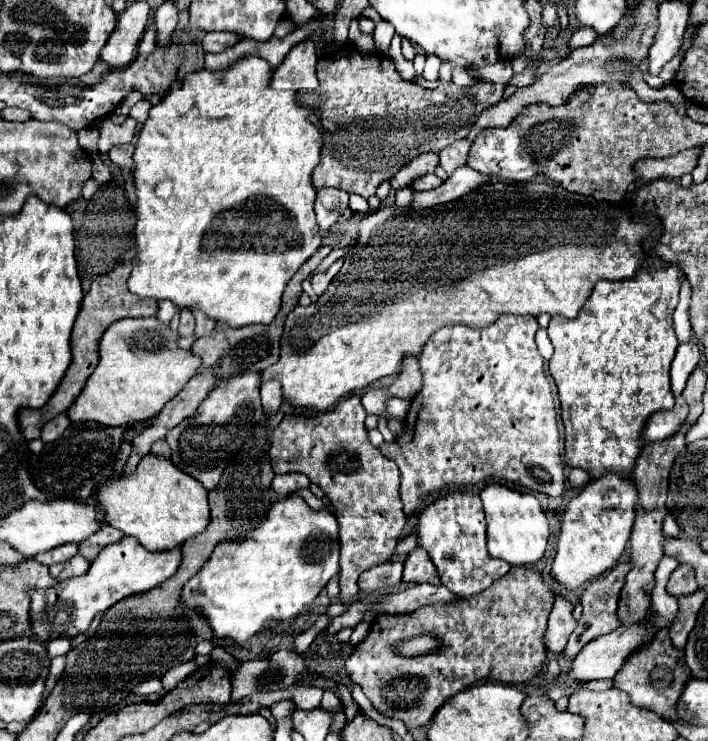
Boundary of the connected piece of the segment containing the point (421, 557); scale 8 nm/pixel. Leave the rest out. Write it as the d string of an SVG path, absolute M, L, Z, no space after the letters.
M419 548L409 552L403 566L405 566L403 568L403 582L405 584L423 584L423 582L439 584L441 582L437 576L437 570L433 568L433 562Z

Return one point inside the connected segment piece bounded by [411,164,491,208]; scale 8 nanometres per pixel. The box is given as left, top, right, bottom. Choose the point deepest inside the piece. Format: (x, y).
(464, 180)

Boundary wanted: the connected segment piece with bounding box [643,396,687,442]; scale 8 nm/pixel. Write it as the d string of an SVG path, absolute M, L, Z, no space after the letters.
M679 396L675 398L675 406L671 410L661 410L649 416L643 428L643 440L655 442L673 436L685 422L685 418L687 418L687 402L683 396Z

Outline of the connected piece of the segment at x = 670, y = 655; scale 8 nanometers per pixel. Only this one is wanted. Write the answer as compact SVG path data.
M661 630L659 636L645 648L641 648L639 652L635 652L633 658L629 658L625 662L625 666L621 668L621 672L615 676L615 688L625 690L633 704L645 710L653 710L657 712L663 720L669 722L679 722L685 724L679 716L677 716L677 702L683 694L685 684L691 680L691 670L685 664L685 652L677 650L669 638L669 630Z

